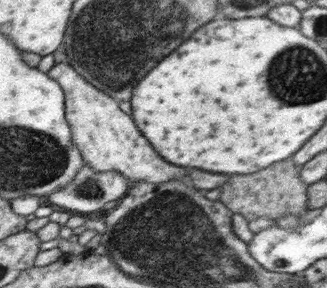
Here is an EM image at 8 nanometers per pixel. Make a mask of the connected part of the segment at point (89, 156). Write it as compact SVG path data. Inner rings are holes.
M68 62L56 64L48 74L64 87L68 123L72 126L76 145L80 147L84 161L95 172L113 171L119 173L130 184L143 181L149 184L163 184L169 180L179 180L187 176L185 168L173 166L161 160L147 140L139 134L135 124L127 114L123 114L113 98L104 91L97 90Z

